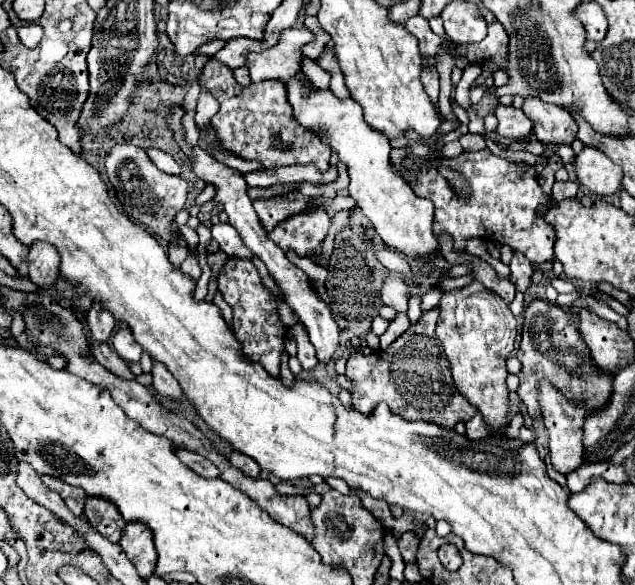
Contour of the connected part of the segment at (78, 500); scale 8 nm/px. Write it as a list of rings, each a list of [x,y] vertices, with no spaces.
[[[45,475],[41,479],[43,479],[43,483],[47,487],[51,487],[59,495],[63,495],[63,501],[67,503],[67,507],[71,509],[71,513],[75,513],[75,515],[83,513],[85,495],[83,495],[83,491],[79,491],[79,487],[71,487],[67,483],[63,483],[63,479],[51,479],[51,477],[45,477]]]

